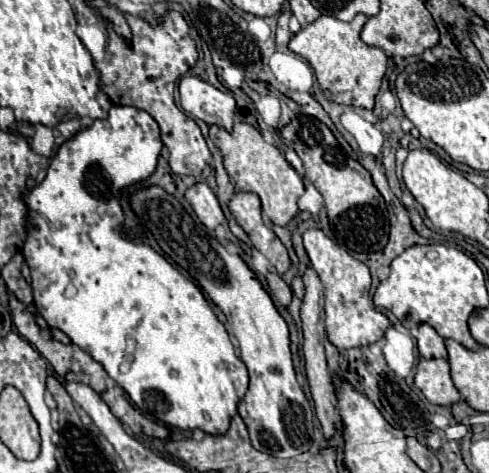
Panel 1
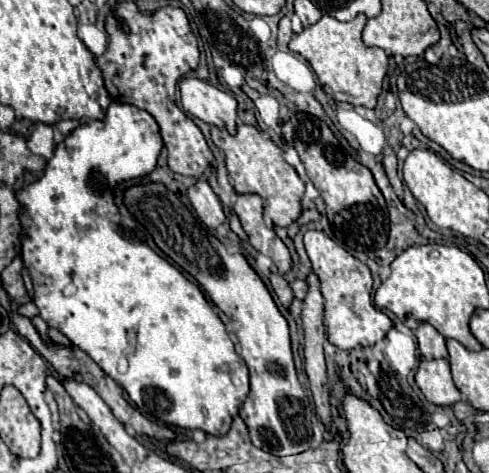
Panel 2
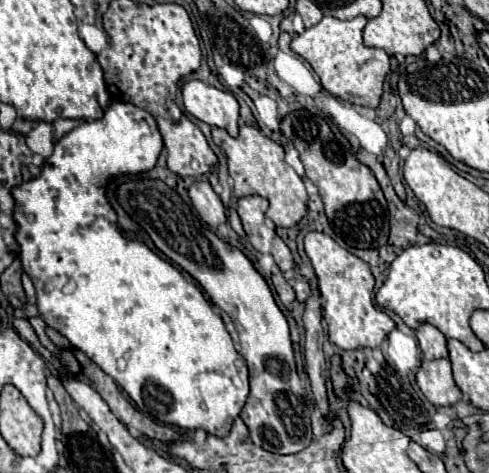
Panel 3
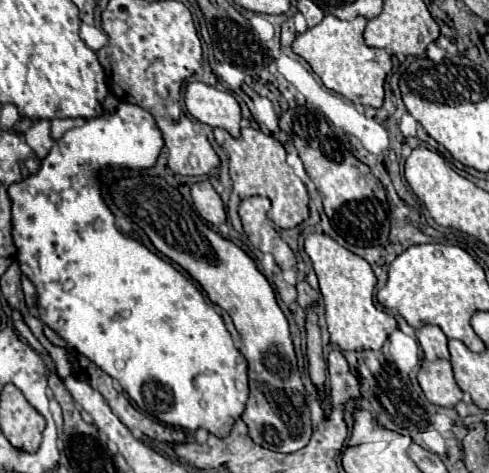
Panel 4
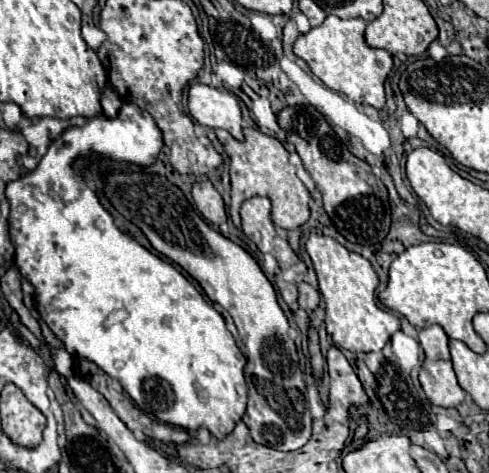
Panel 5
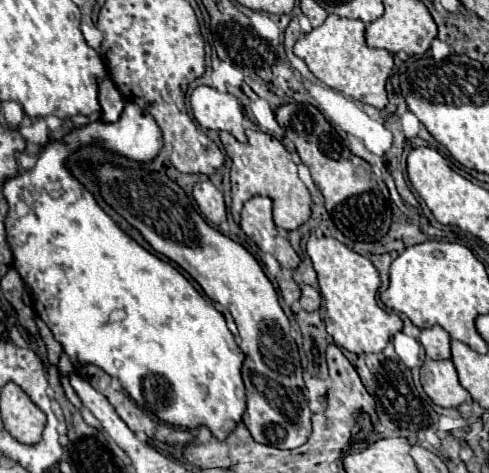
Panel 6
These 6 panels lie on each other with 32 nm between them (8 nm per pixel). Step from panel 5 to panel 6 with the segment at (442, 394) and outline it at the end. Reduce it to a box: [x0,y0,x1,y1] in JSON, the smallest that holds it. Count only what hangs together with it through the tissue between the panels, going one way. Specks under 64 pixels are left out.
[420,360,468,408]

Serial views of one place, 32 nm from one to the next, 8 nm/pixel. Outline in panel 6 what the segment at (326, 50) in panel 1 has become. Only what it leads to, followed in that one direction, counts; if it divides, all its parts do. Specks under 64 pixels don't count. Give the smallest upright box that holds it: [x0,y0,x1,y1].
[294,14,394,110]

